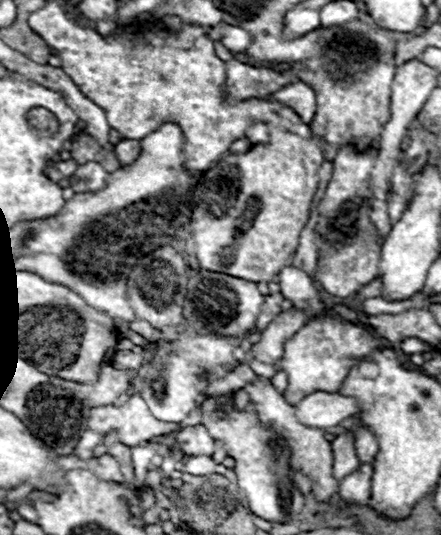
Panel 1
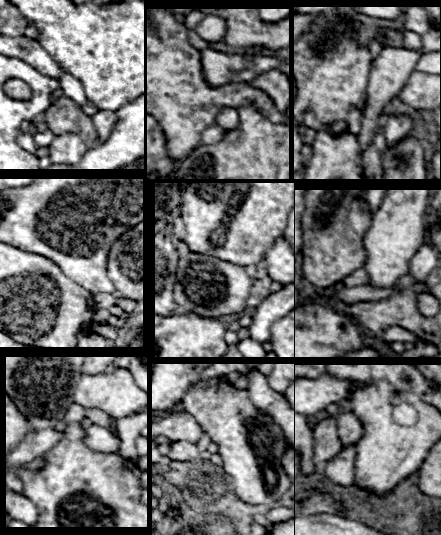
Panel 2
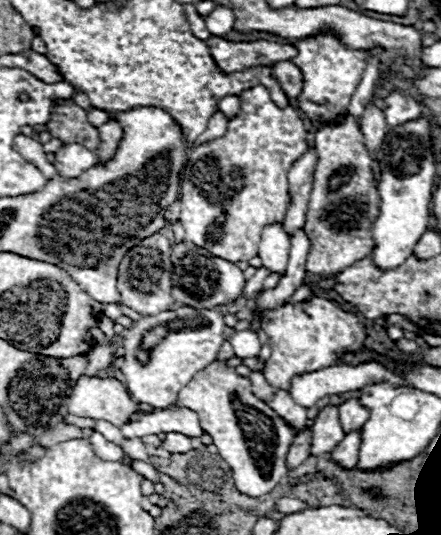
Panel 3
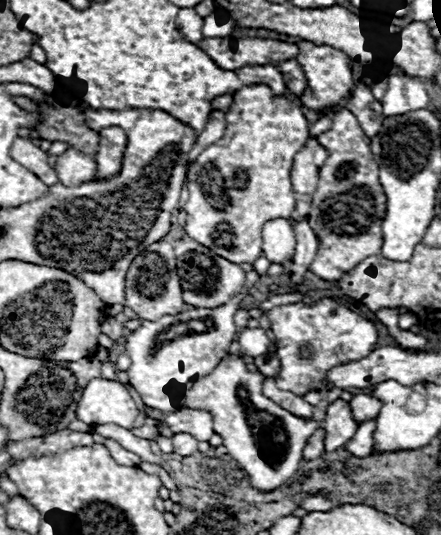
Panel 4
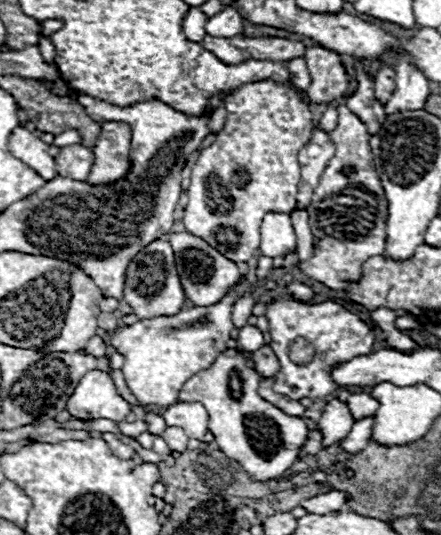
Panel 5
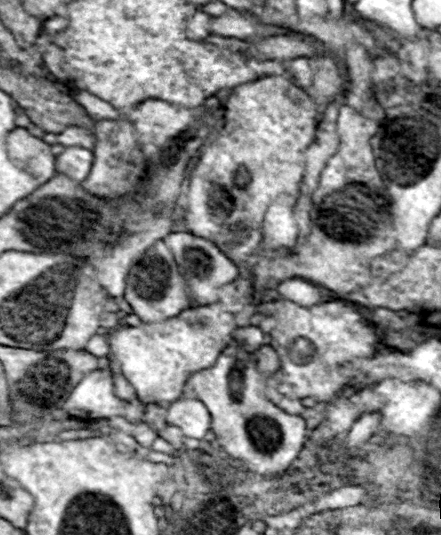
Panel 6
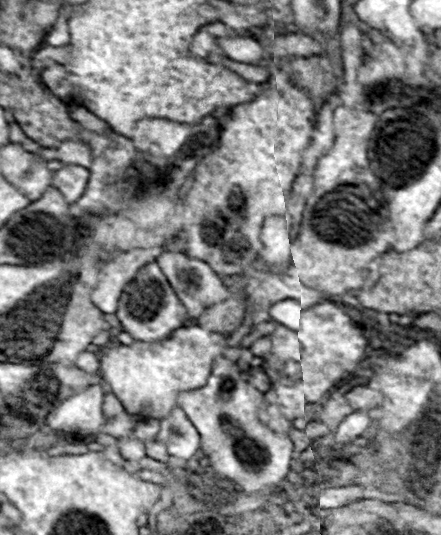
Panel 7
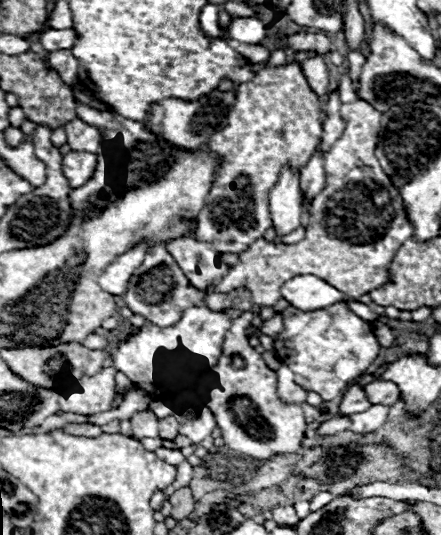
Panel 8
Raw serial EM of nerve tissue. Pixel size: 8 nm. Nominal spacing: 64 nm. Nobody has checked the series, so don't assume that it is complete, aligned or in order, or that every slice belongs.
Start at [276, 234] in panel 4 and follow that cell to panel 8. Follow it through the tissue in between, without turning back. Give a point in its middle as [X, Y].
[285, 199]

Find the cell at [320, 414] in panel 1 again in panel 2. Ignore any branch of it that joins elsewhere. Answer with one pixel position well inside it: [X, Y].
[304, 396]

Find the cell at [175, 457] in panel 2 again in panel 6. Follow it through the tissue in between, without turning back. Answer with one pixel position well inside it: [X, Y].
[174, 437]

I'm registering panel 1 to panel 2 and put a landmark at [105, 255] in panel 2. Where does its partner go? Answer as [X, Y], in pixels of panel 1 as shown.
[130, 285]

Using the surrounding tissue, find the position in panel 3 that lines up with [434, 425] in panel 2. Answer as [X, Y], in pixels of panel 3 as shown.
[434, 417]

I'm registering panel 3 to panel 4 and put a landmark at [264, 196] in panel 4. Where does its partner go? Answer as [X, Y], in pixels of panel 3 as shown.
[263, 196]

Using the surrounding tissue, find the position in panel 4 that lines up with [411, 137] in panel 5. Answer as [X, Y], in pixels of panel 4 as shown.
[410, 133]

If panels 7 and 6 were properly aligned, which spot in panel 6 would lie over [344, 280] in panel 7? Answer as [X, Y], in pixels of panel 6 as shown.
[354, 278]

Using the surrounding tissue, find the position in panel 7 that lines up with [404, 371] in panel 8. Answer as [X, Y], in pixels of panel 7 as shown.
[392, 374]

